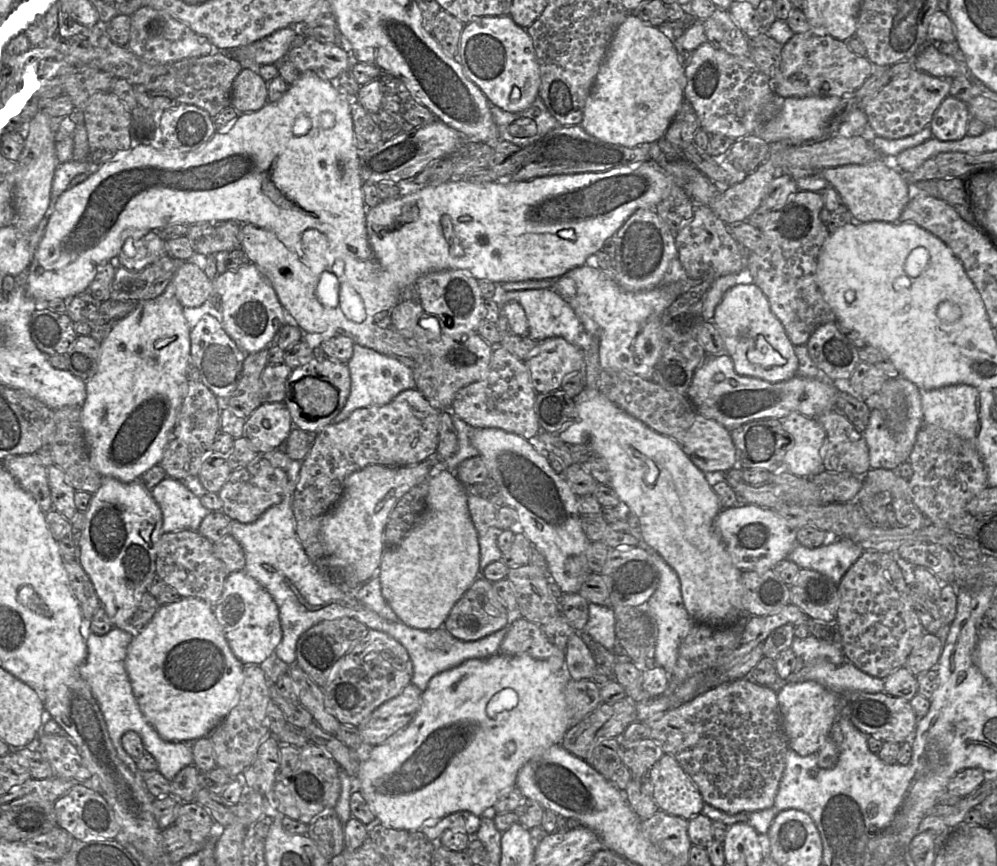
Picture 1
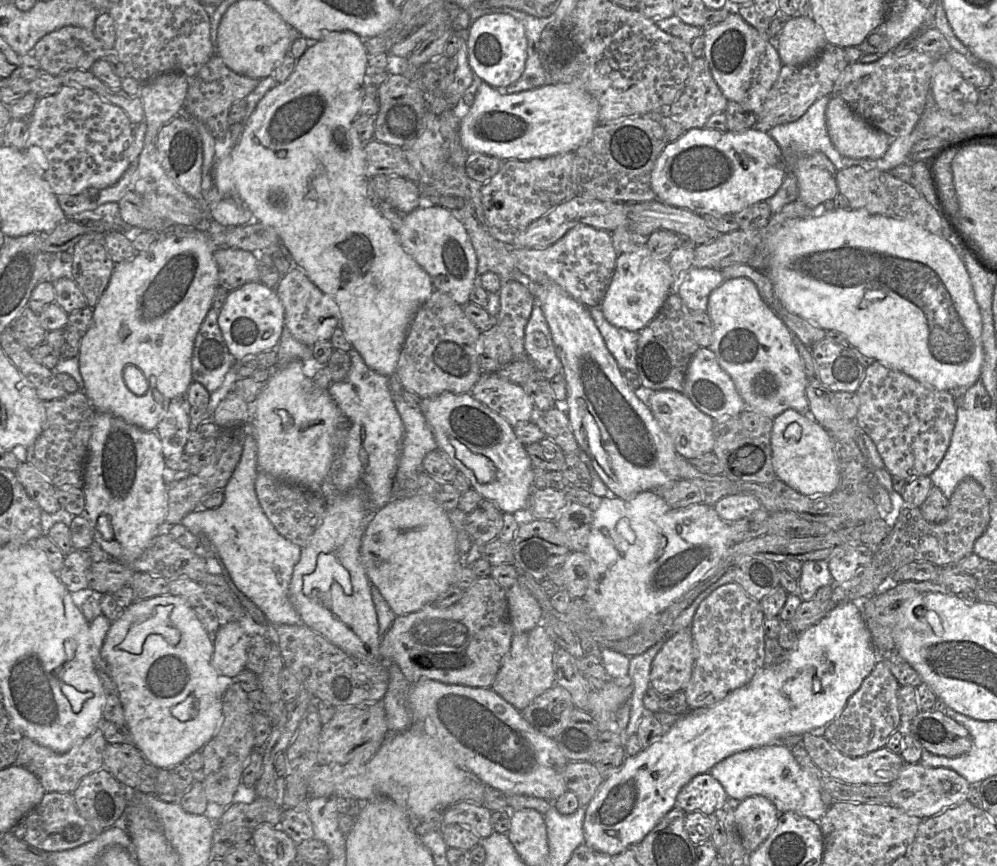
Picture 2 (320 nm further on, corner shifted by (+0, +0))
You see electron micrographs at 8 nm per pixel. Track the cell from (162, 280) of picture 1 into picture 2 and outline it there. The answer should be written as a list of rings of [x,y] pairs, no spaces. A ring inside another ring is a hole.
[[[218,247],[213,257],[218,267],[219,287],[227,291],[260,280],[259,261],[250,251]]]

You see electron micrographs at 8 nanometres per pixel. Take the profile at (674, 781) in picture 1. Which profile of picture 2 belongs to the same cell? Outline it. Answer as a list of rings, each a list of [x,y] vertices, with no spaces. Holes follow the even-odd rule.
[[[710,773],[694,776],[678,793],[676,806],[685,813],[699,811],[709,817],[726,802],[728,796],[721,783]]]

